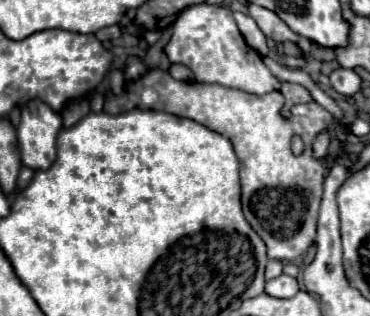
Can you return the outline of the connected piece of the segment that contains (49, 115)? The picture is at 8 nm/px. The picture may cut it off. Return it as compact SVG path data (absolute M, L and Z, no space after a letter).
M32 99L22 109L18 125L18 147L22 163L30 169L48 169L56 159L56 137L62 129L62 117L46 103Z

